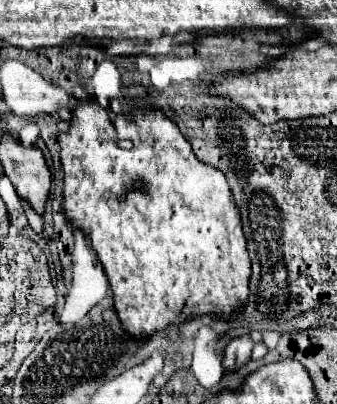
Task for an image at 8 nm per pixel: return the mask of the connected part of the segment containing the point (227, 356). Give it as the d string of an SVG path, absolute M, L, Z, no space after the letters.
M244 335L244 337L238 337L238 339L232 339L224 351L224 373L236 373L248 359L250 359L250 353L252 353L252 339L250 335Z

